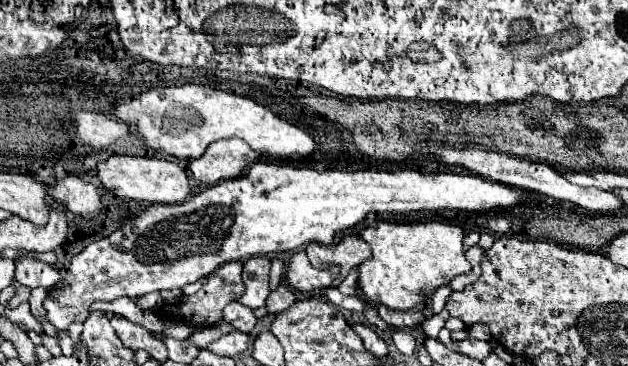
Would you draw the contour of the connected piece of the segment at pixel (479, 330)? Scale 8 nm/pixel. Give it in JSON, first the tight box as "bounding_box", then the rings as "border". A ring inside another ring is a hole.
{"bounding_box":[469,324,492,341],"border":[[[475,324],[469,328],[469,335],[475,339],[490,341],[492,336],[488,326],[485,324]]]}

